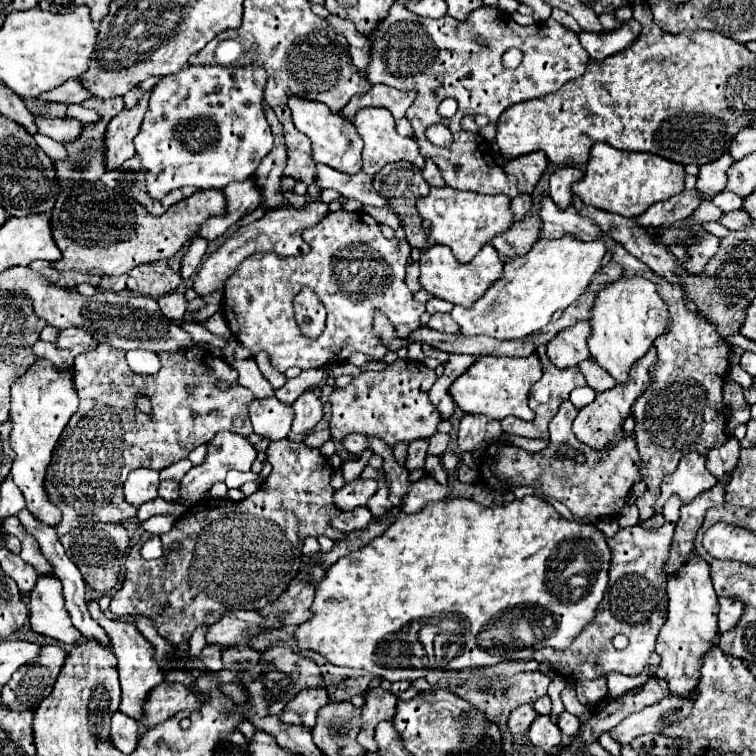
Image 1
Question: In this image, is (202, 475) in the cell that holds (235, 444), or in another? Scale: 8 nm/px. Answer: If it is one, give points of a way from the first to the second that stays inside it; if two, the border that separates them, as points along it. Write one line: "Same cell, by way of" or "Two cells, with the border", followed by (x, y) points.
Same cell, by way of (215, 459)

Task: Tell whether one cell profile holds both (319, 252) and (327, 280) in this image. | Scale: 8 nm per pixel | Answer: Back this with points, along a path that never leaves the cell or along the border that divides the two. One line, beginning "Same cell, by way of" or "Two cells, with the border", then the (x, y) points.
Same cell, by way of (325, 264)

